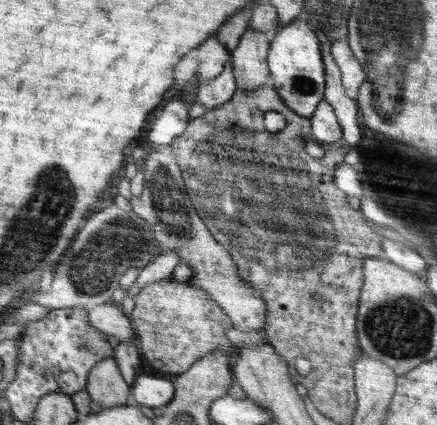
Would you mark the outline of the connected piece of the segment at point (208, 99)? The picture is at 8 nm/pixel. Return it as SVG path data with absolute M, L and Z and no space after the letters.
M230 59L224 65L224 69L212 79L199 82L197 101L203 103L205 111L218 107L220 104L230 101L230 98L238 89Z

